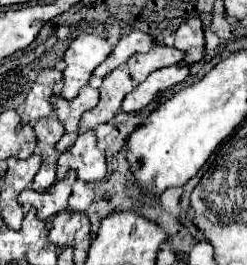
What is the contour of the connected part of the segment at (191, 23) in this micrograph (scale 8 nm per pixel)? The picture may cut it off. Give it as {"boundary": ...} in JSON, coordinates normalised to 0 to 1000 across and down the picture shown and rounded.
{"boundary":[[[761,68],[729,91],[729,106],[704,128],[704,174],[745,196],[737,242],[785,242],[826,219],[826,113],[810,68]]]}

